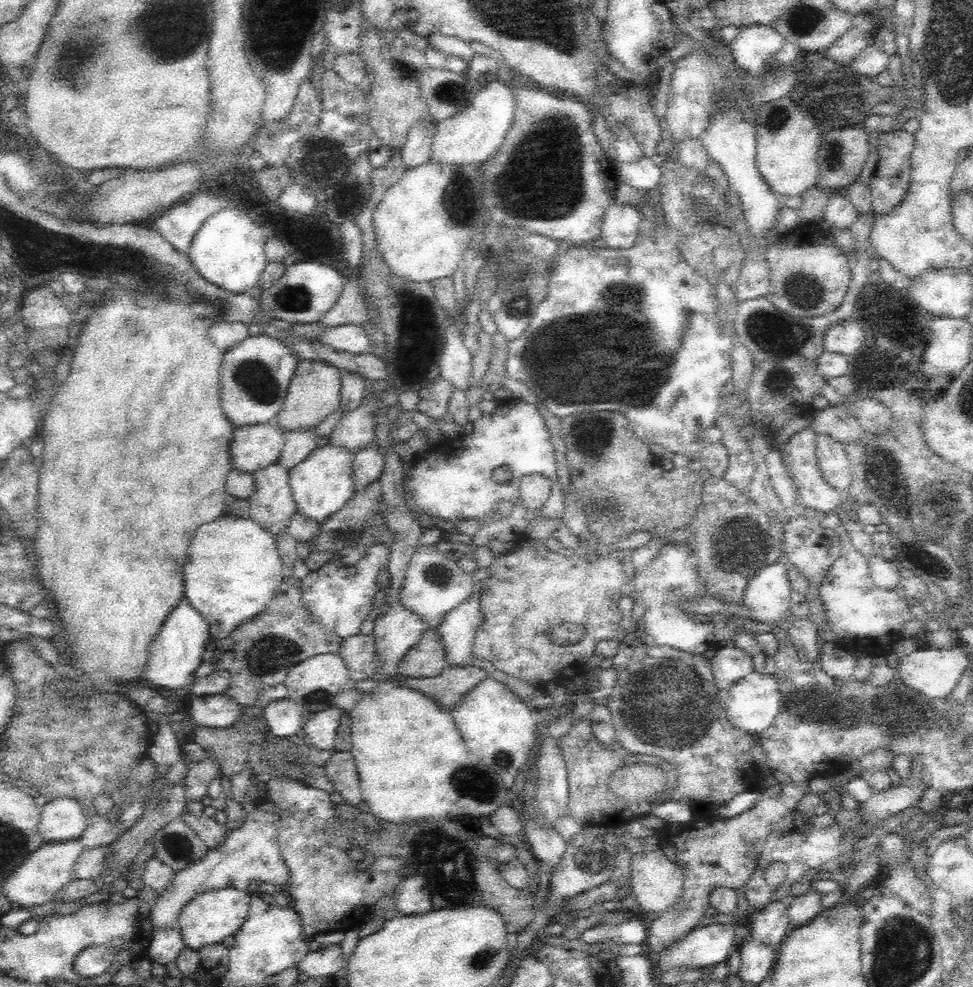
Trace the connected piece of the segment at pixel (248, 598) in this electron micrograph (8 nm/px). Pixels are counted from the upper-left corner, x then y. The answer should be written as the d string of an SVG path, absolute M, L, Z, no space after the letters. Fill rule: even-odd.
M224 518L200 526L190 550L190 564L186 566L185 597L206 619L210 627L210 639L226 638L239 626L264 610L283 581L282 564L273 534L265 531L250 518Z

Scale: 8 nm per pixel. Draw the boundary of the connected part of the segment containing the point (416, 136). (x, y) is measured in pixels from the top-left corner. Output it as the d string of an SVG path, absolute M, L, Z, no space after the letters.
M433 120L421 125L418 123L408 131L406 142L400 150L402 163L406 168L416 168L430 160L430 148L436 132L435 123Z

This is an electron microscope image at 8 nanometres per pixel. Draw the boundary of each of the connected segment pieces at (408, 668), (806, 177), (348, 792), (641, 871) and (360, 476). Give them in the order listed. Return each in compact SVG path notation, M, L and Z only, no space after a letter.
M428 627L399 662L398 674L414 678L438 676L447 666L444 648L438 628Z
M790 95L762 106L756 114L756 166L764 183L781 200L789 196L802 196L819 181L816 156L822 141L822 132L812 118L791 100Z
M334 750L332 758L324 768L336 790L335 794L340 794L340 800L352 806L363 801L359 776L351 751Z
M661 845L655 850L648 848L646 852L632 853L630 876L631 892L636 896L636 900L644 912L660 914L674 906L682 894L682 884L684 884L682 869L676 862L668 860Z
M376 441L354 453L352 462L354 492L357 493L369 484L379 481L384 471L384 462L385 453L381 452Z

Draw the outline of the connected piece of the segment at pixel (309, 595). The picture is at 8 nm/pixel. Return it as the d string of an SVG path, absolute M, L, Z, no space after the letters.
M372 544L366 554L352 566L345 565L339 558L331 558L318 570L309 572L300 581L303 599L309 611L342 639L360 633L362 620L370 612L374 597L379 594L377 574L382 567L387 568L390 553L389 545Z

